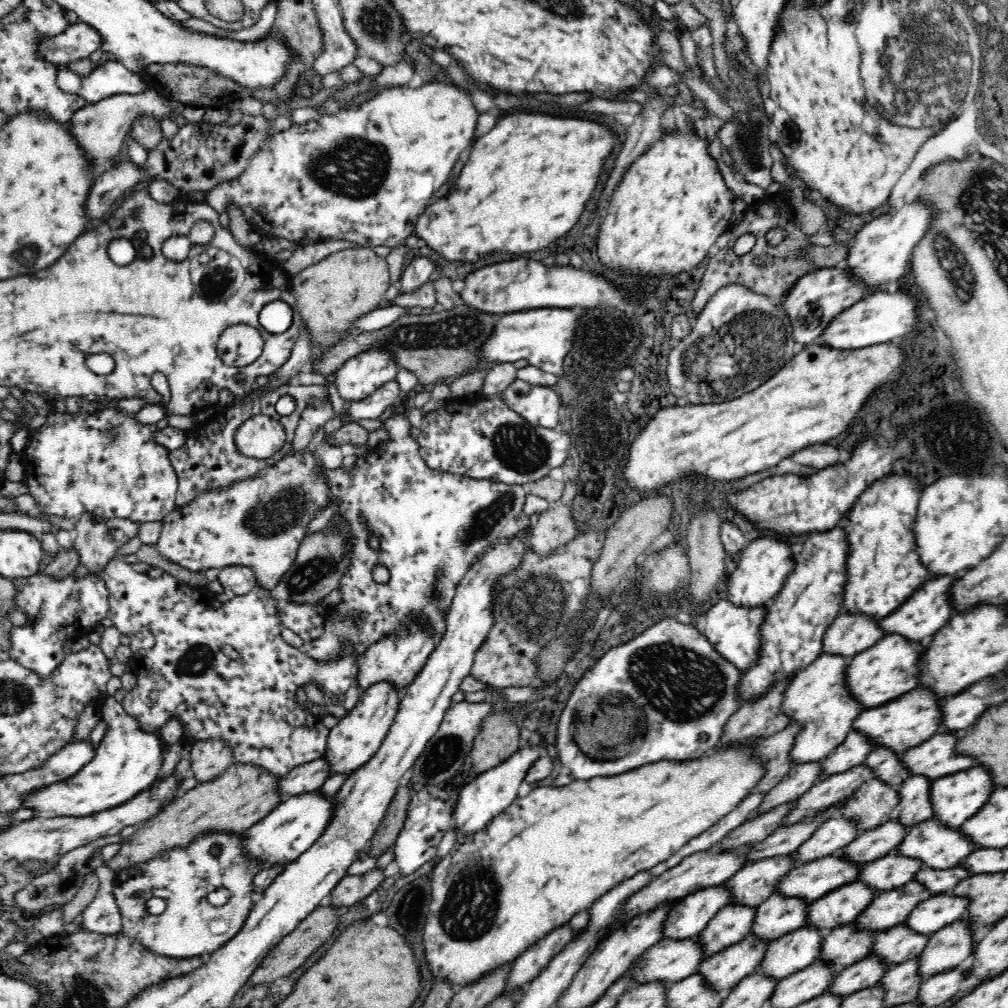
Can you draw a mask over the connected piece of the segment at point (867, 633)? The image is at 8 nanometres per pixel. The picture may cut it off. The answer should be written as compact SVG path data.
M842 610L824 634L822 652L853 658L886 636L878 617L860 611Z

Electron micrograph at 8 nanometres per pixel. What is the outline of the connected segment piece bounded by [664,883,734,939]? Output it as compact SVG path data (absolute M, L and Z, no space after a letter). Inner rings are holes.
M722 883L676 900L665 922L664 937L681 939L699 936L708 921L714 918L721 908L731 903L732 898L732 889Z

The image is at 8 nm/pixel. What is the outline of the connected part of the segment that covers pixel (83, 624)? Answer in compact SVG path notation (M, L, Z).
M43 551L43 560L34 574L11 580L14 606L26 616L27 623L23 627L12 627L9 630L9 645L5 653L9 660L33 672L42 683L52 678L64 660L73 653L70 642L88 637L104 618L108 618L109 610L109 592L100 574L77 576L70 573L54 577L44 571L55 559L55 555Z

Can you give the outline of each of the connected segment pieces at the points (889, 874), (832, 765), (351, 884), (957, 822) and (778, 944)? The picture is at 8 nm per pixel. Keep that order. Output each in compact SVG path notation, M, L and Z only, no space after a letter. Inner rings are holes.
M894 850L882 858L866 863L857 880L866 882L881 892L914 880L914 876L922 869L922 860Z
M850 729L844 742L836 748L836 752L822 762L822 776L825 779L828 775L837 772L844 772L852 766L858 766L866 761L866 758L877 748L877 743L858 731Z
M379 867L361 875L347 874L335 886L331 904L338 908L344 904L352 906L370 896L386 879L384 868Z
M974 766L970 770L962 770L958 774L949 774L932 782L932 805L934 818L938 818L945 826L960 829L970 818L982 810L992 794L992 772L988 766Z
M814 923L804 925L770 942L758 971L780 980L817 962L824 956L822 938L825 930Z

